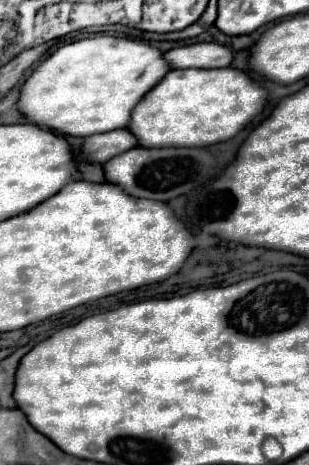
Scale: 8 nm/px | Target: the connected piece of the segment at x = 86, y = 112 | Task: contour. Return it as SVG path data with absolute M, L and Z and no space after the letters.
M111 35L73 41L37 65L21 85L17 109L29 123L63 137L89 137L93 133L123 129L137 101L141 101L167 71L169 67L163 53L147 43Z

